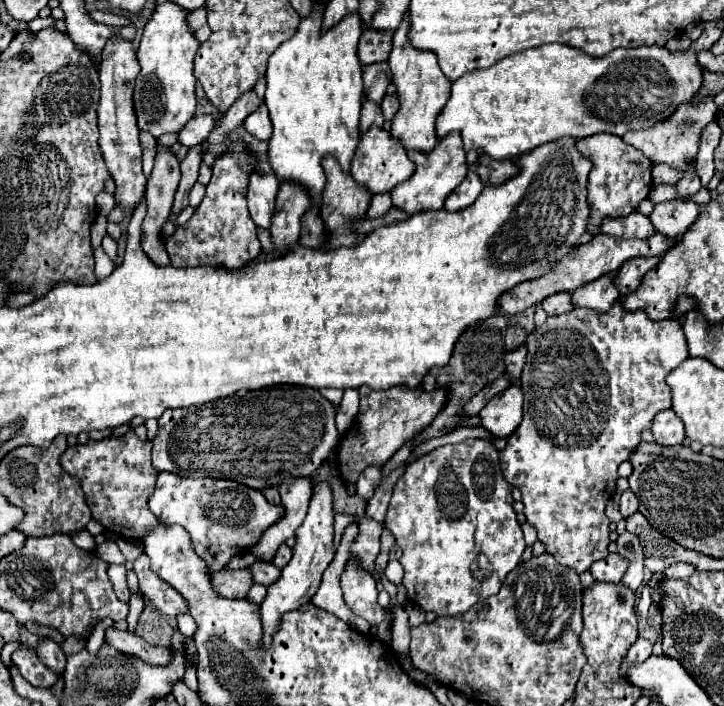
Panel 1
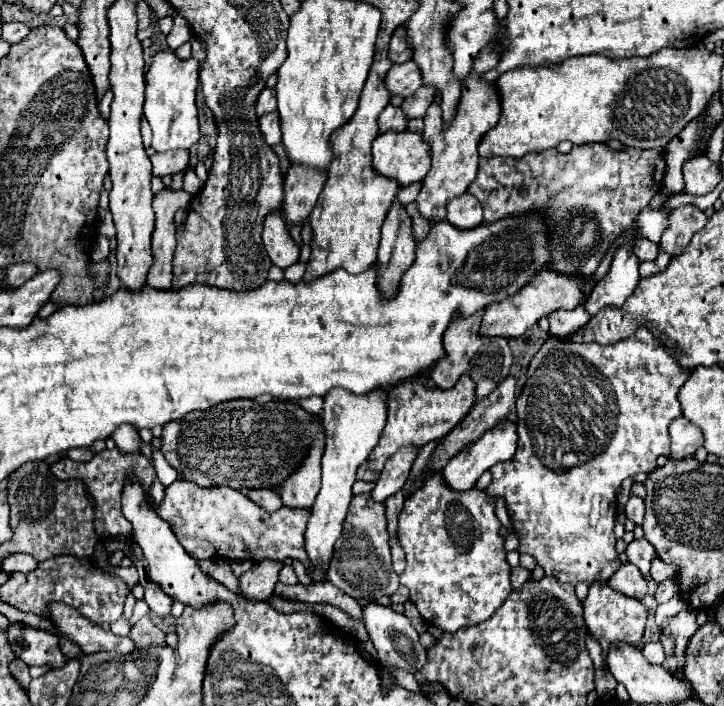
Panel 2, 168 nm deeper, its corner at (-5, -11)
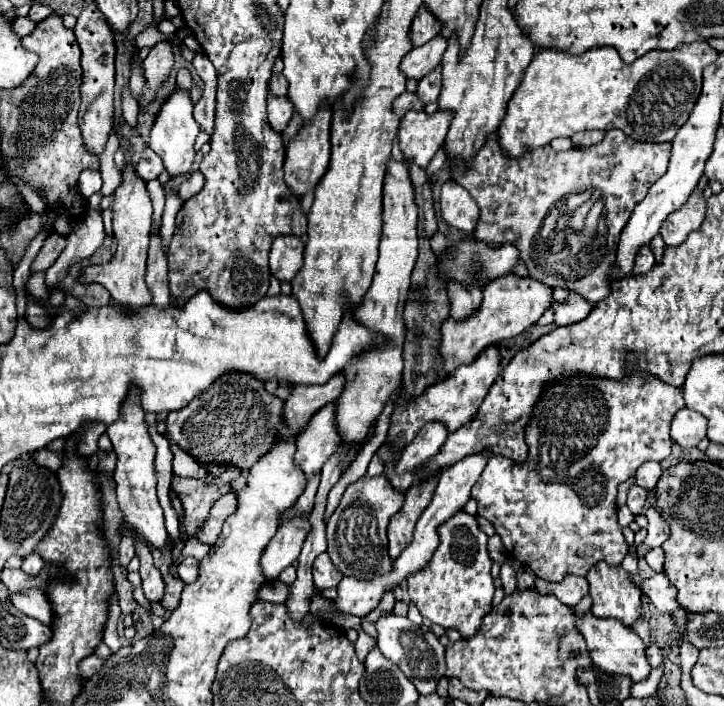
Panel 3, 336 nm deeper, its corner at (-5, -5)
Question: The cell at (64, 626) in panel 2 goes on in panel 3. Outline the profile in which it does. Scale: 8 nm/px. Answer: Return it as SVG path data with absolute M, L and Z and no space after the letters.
M31 588L25 592L17 592L17 594L9 592L9 600L19 612L23 612L43 624L51 624L51 604L41 588Z

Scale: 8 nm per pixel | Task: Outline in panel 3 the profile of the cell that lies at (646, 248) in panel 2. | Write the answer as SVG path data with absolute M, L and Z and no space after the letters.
M641 246L641 250L637 252L635 256L635 264L633 264L633 270L631 274L647 274L655 264L655 258L653 258L653 252L647 248L647 246Z

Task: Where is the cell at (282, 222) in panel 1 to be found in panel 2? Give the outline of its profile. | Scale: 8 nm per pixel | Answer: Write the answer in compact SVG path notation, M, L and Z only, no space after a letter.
M289 168L285 176L283 218L289 226L303 224L325 186L327 172L313 172L313 168Z

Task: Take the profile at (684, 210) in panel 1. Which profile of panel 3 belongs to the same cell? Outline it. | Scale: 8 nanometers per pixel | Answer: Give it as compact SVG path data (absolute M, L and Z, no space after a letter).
M695 188L689 200L679 210L669 214L659 234L667 246L679 246L689 232L697 230L703 224L703 218L705 218L705 198L701 194L701 188Z

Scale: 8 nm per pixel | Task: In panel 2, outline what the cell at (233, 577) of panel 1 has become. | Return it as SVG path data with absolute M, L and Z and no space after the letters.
M257 562L251 570L239 576L239 596L245 600L269 600L281 568L283 562Z

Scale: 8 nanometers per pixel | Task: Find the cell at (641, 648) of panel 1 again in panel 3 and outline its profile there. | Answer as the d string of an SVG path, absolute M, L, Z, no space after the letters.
M651 644L651 646L647 648L647 662L651 664L651 668L661 666L661 664L663 664L663 652L661 652L661 648L657 648L655 644Z

